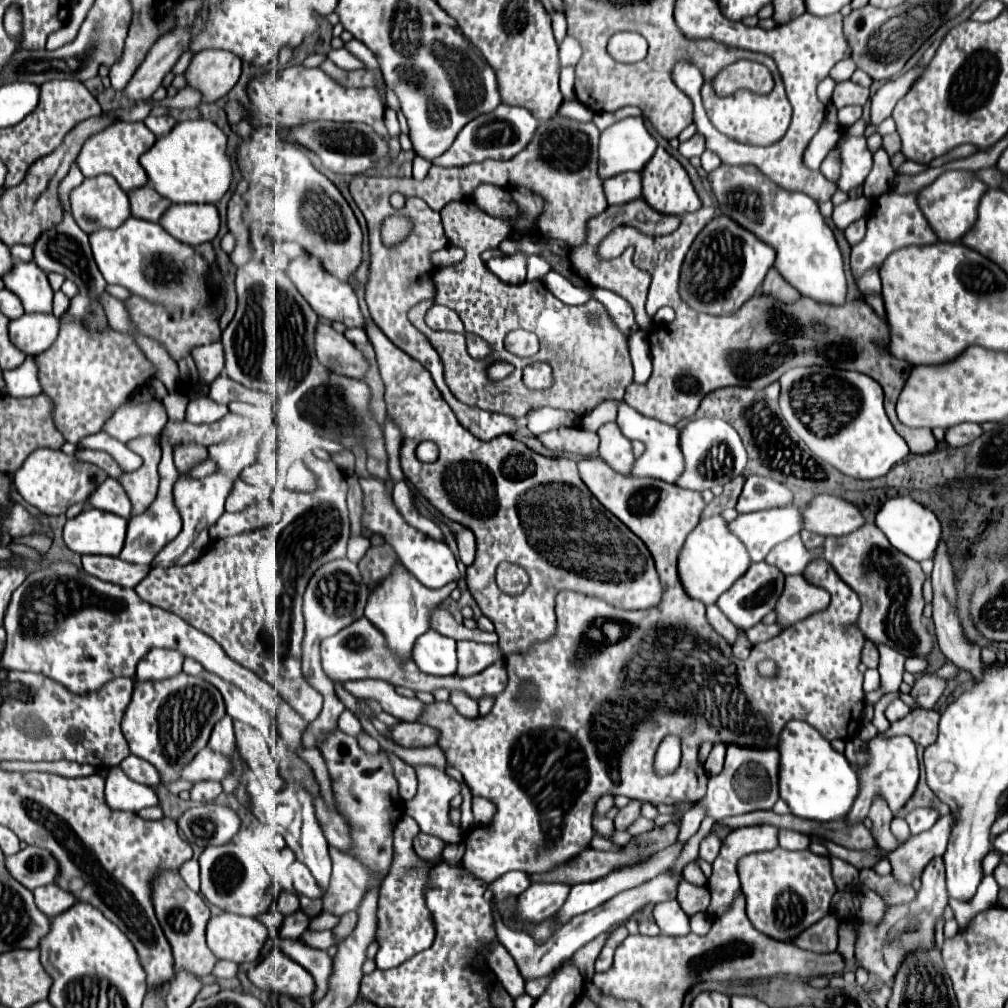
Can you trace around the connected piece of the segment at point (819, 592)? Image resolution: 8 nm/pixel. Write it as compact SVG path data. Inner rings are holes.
M786 576L786 590L778 600L778 624L790 626L796 624L816 612L822 612L830 604L830 594L820 588L808 584L802 576Z

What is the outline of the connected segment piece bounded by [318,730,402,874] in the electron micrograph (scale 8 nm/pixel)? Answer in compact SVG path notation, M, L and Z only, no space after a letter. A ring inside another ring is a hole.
M340 730L326 736L320 742L318 750L326 760L330 778L338 778L338 782L332 782L332 790L340 814L344 814L352 826L350 832L354 838L356 858L362 864L372 866L372 870L386 874L392 862L392 832L398 818L402 816L402 800L398 796L398 784L392 776L386 754L378 752L374 756L368 756L366 752L360 750L354 738L342 734Z

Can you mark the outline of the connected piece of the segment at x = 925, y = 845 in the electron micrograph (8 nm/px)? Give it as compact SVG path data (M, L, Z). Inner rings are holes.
M948 812L946 816L938 818L938 822L930 830L926 830L926 834L910 836L902 846L898 846L888 856L888 860L892 862L892 874L900 882L910 884L914 876L922 874L924 866L934 856L942 856L946 852L954 824L956 824L956 814Z

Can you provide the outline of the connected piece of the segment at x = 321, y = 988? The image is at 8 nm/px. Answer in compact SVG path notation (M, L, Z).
M278 938L278 948L312 974L312 978L316 982L314 1000L320 1000L328 992L328 980L330 980L332 966L334 966L328 952L310 948L304 942L292 940L292 938Z

